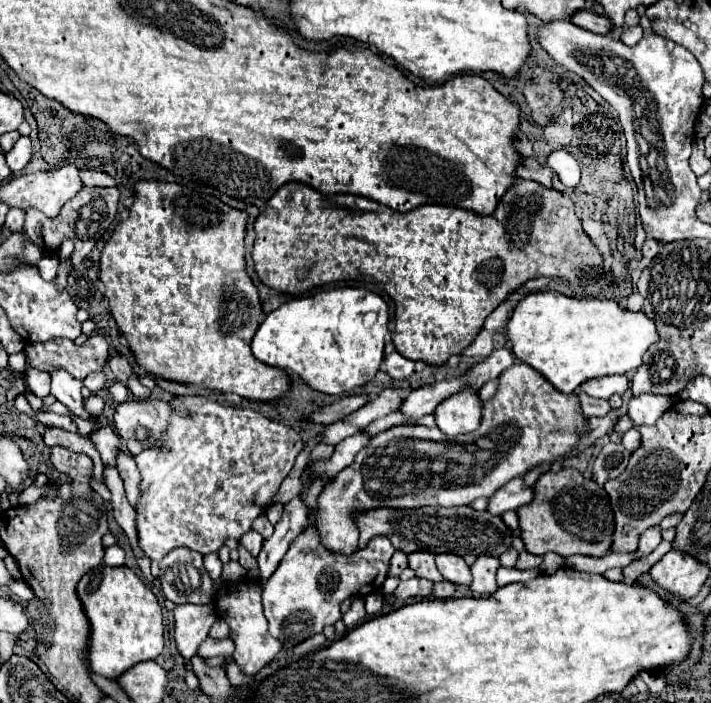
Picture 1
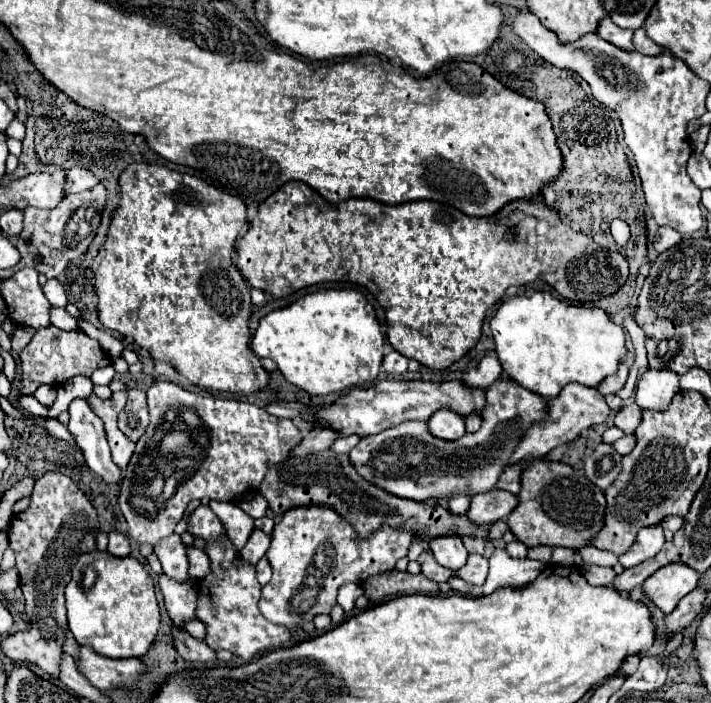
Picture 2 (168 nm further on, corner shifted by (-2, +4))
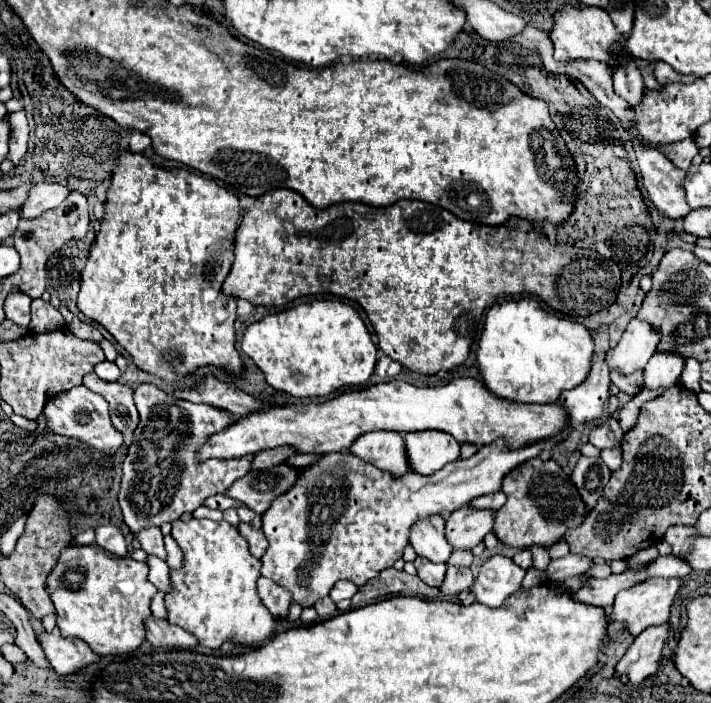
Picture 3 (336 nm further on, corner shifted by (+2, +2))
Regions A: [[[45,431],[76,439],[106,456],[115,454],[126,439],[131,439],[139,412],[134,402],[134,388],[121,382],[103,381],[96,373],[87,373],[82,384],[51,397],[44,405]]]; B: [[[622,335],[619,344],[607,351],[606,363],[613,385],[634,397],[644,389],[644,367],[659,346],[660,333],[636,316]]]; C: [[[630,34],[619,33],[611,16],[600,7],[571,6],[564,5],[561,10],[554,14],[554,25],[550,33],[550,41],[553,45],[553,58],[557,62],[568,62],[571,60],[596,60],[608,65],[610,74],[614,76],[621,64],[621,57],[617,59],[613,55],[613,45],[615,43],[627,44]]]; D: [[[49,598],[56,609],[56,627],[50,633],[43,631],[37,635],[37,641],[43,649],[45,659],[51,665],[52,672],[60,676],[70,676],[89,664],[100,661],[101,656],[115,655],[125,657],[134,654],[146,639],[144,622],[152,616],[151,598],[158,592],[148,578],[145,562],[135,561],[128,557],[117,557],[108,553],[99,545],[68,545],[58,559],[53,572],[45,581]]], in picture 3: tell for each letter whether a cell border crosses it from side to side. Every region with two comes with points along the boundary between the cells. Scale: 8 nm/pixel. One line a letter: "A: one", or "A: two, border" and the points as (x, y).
A: two, border (81, 384), (104, 399), (108, 405), (109, 418), (112, 424), (125, 439)
B: two, border (610, 370), (616, 368), (626, 373), (639, 368), (643, 370)
C: one
D: two, border (56, 626), (63, 636), (79, 638), (100, 656)

